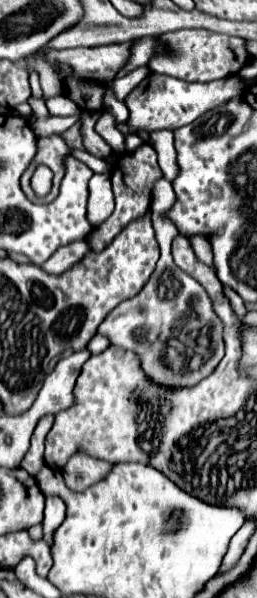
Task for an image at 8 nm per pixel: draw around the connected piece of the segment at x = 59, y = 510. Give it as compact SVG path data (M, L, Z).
M46 496L46 510L44 510L44 542L48 546L52 546L52 538L54 532L58 528L58 524L62 524L66 518L66 504L60 496Z

